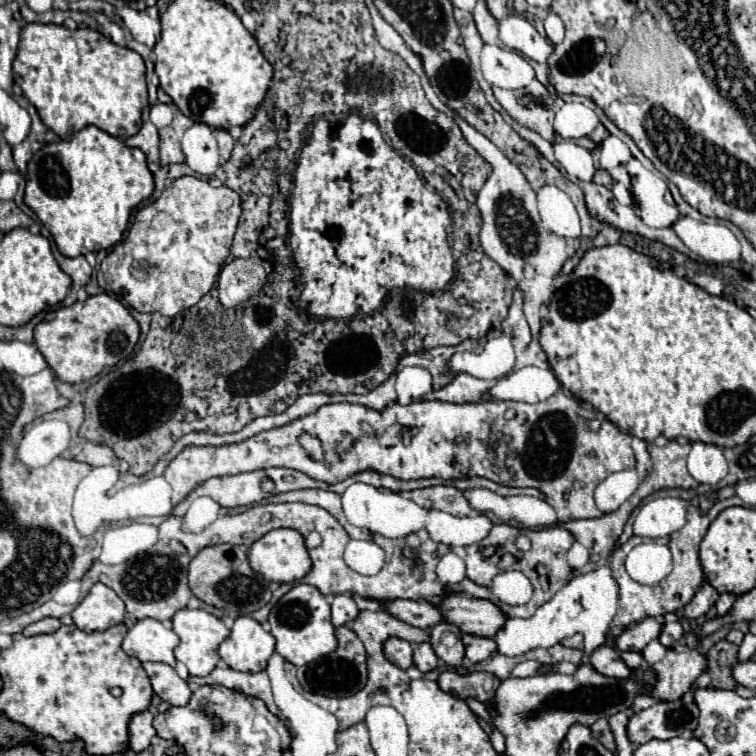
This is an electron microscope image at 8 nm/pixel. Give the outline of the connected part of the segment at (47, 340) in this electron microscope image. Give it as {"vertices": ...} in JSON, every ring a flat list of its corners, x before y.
{"vertices":[[108,293,88,297,84,303,76,301,70,307,60,307,52,321,42,321,34,329,34,343,42,351,50,369,64,383,82,383,96,377,104,367,116,365,134,353,140,327,130,311]]}

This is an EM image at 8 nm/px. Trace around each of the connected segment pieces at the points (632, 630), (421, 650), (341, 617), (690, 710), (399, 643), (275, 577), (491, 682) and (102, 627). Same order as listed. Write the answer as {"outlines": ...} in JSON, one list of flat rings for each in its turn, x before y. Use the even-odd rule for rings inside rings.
{"outlines":[[[644,619,640,623,634,623,622,631,622,635,616,639,618,651,642,651,652,639,658,639,660,635,660,621,658,619]],[[420,643,420,645,414,649,414,665,416,665,422,673,434,671,434,669,438,667,438,657,436,657,434,649,430,647,430,643]],[[334,595,332,601,332,625,334,627,342,627,350,621,354,621,358,615,358,607,352,599,352,595]],[[660,701,628,721,628,735,634,745,642,745,650,739,692,739,698,715,700,711,694,701]],[[390,637,384,643,384,655,390,663,398,665,400,669,408,669,412,665,412,645,404,639]],[[272,529,248,549,250,567,274,583,302,579,310,571,304,537,294,529]],[[442,671,438,677,438,685,444,693,450,693,458,699,478,699,486,707,492,707,494,703,494,693,498,689,500,679,496,675,484,673,484,671,474,671,460,675,456,671]],[[96,583,88,595,72,611,74,625,86,633,106,631,112,625,122,623,126,613,124,601,106,585]]]}

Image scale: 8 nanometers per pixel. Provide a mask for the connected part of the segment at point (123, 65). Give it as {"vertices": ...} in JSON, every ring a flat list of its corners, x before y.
{"vertices":[[26,25,14,59,14,81,36,107,44,125,64,141,88,125,118,139,128,139,140,131,142,107,148,101,144,61,136,51,114,45,94,29,70,31,64,25]]}

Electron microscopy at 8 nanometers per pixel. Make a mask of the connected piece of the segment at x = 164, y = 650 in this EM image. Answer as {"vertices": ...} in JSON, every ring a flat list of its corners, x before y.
{"vertices":[[140,619,126,633,122,649,140,661,162,661,174,665,174,647,178,645,178,635,164,627,156,619]]}

